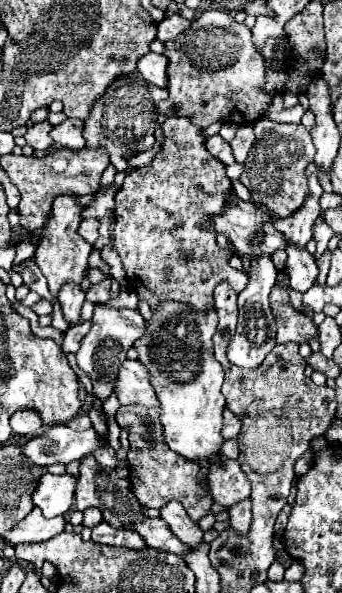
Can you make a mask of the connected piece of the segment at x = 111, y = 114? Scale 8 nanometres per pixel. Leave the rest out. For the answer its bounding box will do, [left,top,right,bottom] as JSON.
[83,71,167,172]

